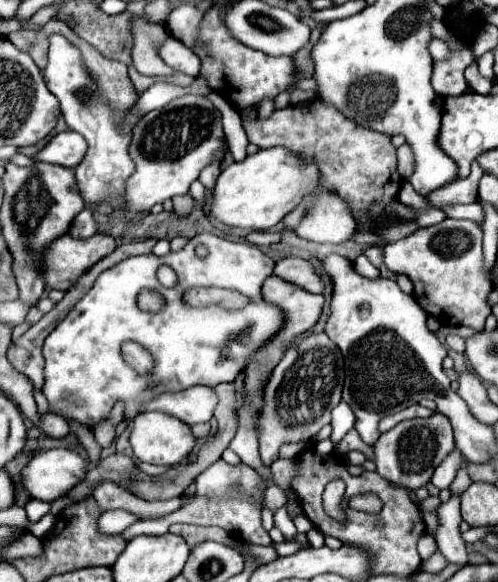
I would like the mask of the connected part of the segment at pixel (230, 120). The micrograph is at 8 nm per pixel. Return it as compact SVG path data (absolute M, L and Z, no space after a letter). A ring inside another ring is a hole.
M208 94L210 102L222 112L222 122L224 122L224 134L228 140L228 150L232 154L232 158L236 162L242 162L246 158L246 146L248 146L248 138L244 134L242 128L242 120L238 116L238 112L234 112L234 108L220 96L220 94Z

